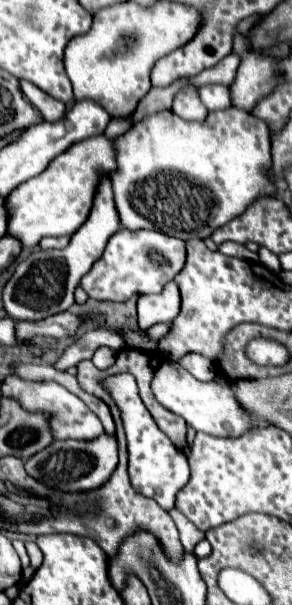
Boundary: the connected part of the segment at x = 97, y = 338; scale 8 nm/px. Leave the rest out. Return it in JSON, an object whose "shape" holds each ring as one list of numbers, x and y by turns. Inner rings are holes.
{"shape":[[96,328,96,330,90,330,86,332,84,336,80,336,74,344,70,344,62,354,60,358,56,360,54,368,58,372,66,372,66,368,70,366,76,366,80,360,90,360,94,356,94,352,102,346,108,346,112,348,114,352,120,352,124,348,124,340,112,332,112,330,106,330,106,328]]}

